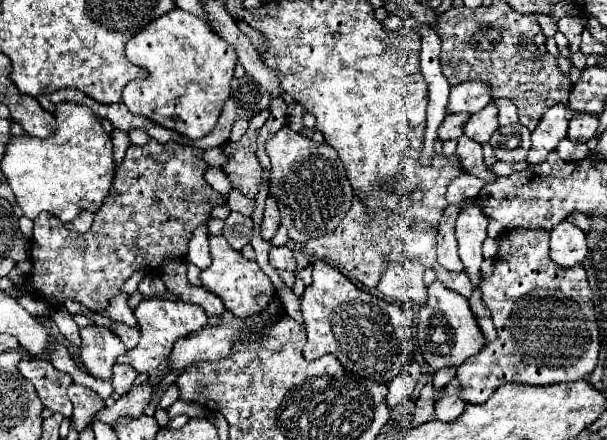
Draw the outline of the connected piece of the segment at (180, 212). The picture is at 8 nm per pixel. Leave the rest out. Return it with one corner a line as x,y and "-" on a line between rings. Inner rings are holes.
149,140
147,146
129,146
123,158
123,164
117,168
111,194
103,200
103,206
95,212
95,222
85,234
77,234
75,230
65,228
65,224
57,222
49,214
41,214
35,218
33,240
31,240
31,262
33,270
29,274
31,290
49,304
63,304
67,298
85,304
93,312
103,312
109,300
121,292
125,280
135,272
143,270
145,274
153,274
165,258
185,258
187,244
193,238
193,230
201,224
207,224
209,212
213,206
225,204
225,198
215,192
203,178
207,164
203,160
203,150
167,142
159,144

